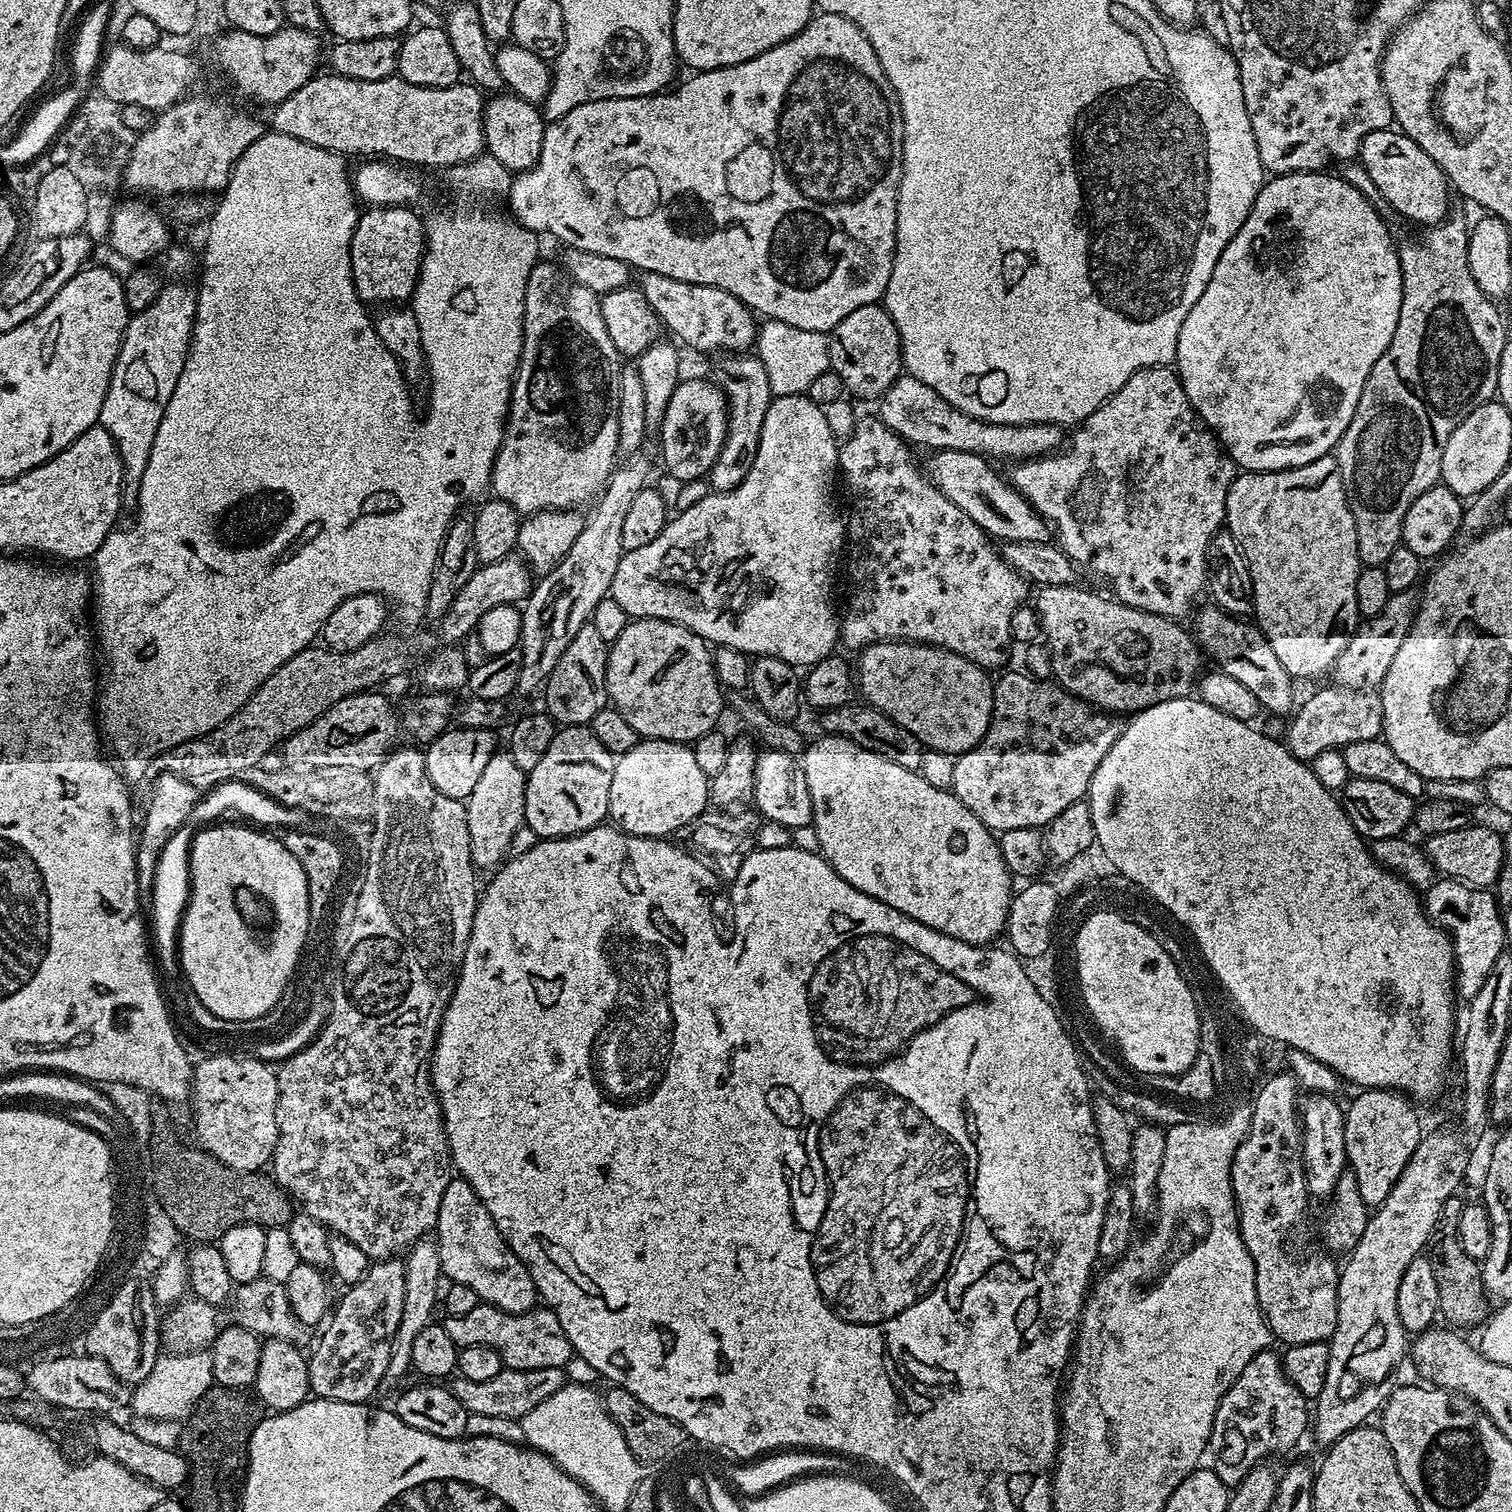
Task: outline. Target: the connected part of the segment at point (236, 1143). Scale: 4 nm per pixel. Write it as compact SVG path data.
M252 1054L206 1057L192 1073L191 1104L195 1143L205 1152L234 1170L247 1172L261 1171L271 1161L278 1142L278 1082L265 1061Z

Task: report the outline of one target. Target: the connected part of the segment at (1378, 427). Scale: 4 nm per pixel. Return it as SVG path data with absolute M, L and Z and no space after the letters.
M1445 218L1438 224L1425 227L1417 240L1399 245L1402 306L1398 326L1394 338L1390 338L1390 346L1386 346L1386 354L1374 362L1362 398L1358 398L1354 418L1334 449L1338 470L1342 474L1342 486L1358 530L1360 563L1369 568L1381 567L1386 558L1401 547L1400 535L1406 510L1410 510L1418 494L1426 494L1426 490L1440 480L1442 450L1461 418L1496 396L1498 362L1506 339L1504 320L1492 305L1495 304L1493 297L1487 296L1478 282L1474 282L1474 274L1470 274L1469 225L1452 219Z

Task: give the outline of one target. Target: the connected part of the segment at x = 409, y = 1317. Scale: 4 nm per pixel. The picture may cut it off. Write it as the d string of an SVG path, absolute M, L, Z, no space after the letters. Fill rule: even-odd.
M435 1239L420 1240L414 1247L408 1249L403 1262L406 1274L406 1298L402 1301L402 1322L398 1324L397 1333L394 1334L393 1346L390 1347L389 1365L384 1376L383 1383L388 1386L398 1383L404 1375L409 1375L412 1367L414 1338L418 1338L418 1333L426 1330L426 1326L431 1324L430 1306L433 1306L442 1296L442 1283L440 1284L442 1273Z

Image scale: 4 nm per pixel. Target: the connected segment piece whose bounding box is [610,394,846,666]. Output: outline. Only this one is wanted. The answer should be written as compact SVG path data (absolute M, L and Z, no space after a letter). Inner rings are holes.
M807 395L775 397L766 410L766 418L762 422L762 438L758 442L758 454L754 458L754 466L750 474L738 486L729 492L712 492L701 500L696 500L685 512L671 517L665 524L662 534L654 538L654 542L646 542L646 546L638 546L638 550L624 553L618 562L618 570L614 574L614 582L610 598L626 610L630 618L641 620L668 620L672 624L681 624L696 632L709 645L722 648L733 648L755 658L759 656L777 656L793 666L811 666L837 651L840 640L840 620L838 608L832 605L832 575L836 572L836 559L841 559L846 548L846 520L836 509L836 488L838 492L838 465L840 454L838 439L832 433L832 424L821 405L809 399Z

